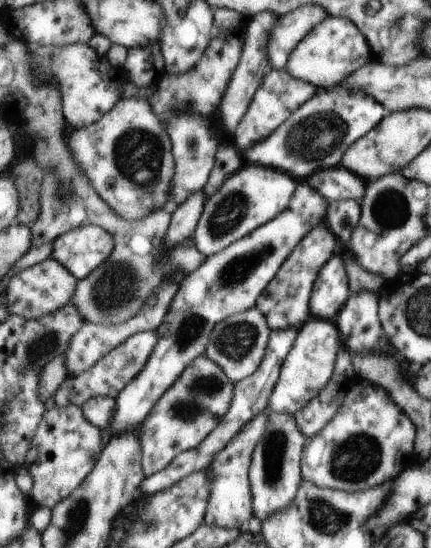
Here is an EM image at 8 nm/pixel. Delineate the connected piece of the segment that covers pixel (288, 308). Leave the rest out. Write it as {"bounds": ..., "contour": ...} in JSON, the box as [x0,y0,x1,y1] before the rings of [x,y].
{"bounds":[259,222,338,330],"contour":[[[321,222],[312,227],[291,250],[285,261],[279,266],[273,279],[267,283],[266,288],[259,293],[259,311],[265,316],[271,330],[286,330],[287,328],[299,329],[308,319],[308,299],[310,291],[321,266],[338,249],[338,242],[328,230],[325,223]]]}

